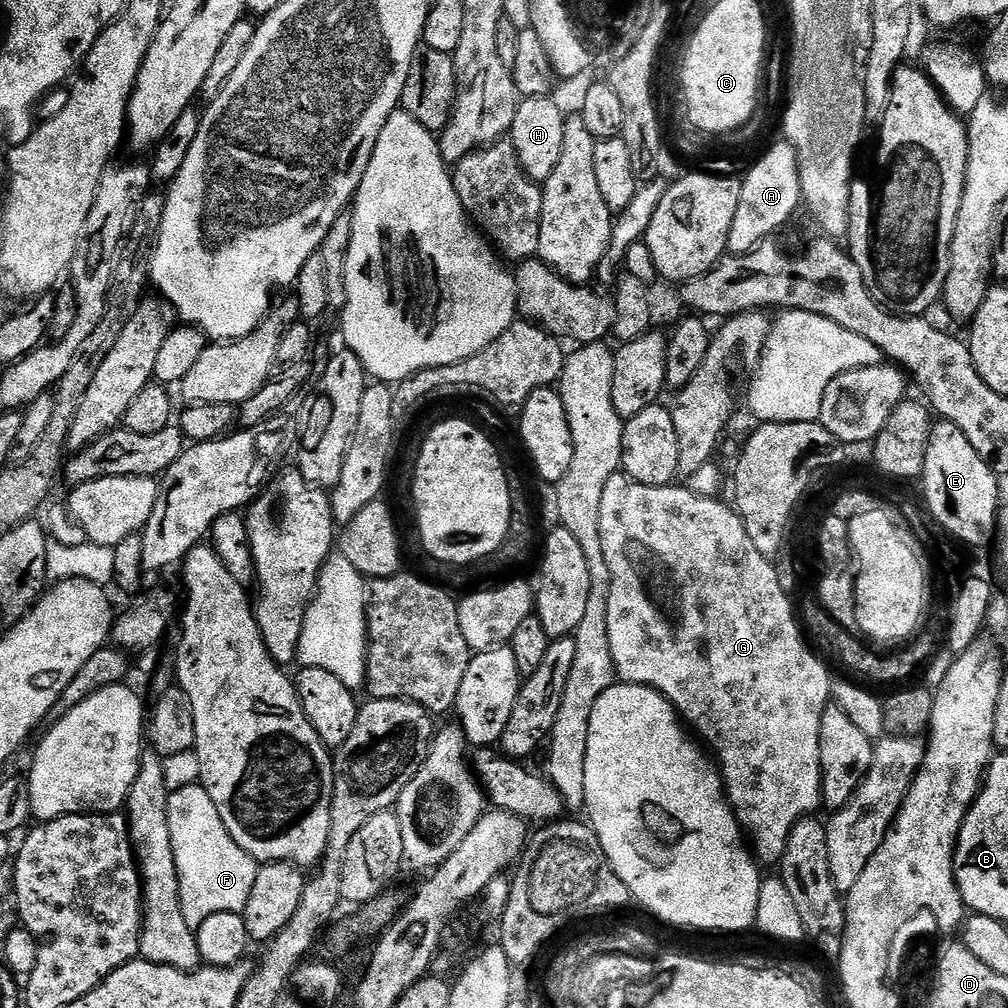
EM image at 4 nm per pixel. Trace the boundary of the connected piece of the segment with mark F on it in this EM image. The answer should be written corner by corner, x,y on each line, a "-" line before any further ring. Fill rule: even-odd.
197,782
182,786
182,790
177,792
169,792
168,821
170,842
174,846
174,866
178,866
178,886
186,926
195,930
202,926
202,922
206,922
206,918
214,918
214,914
243,913
246,902
250,902
250,890
254,890
258,862
246,850
242,850
234,838
230,838
230,830
226,830
226,822
222,822
222,814
218,814
218,806
214,806
203,784

